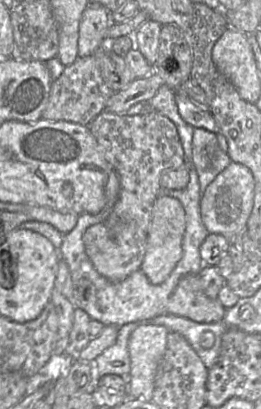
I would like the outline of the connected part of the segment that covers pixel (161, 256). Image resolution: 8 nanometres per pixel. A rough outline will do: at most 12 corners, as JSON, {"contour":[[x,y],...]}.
{"contour":[[180,201],[153,205],[140,268],[164,282],[181,259],[186,214]]}

